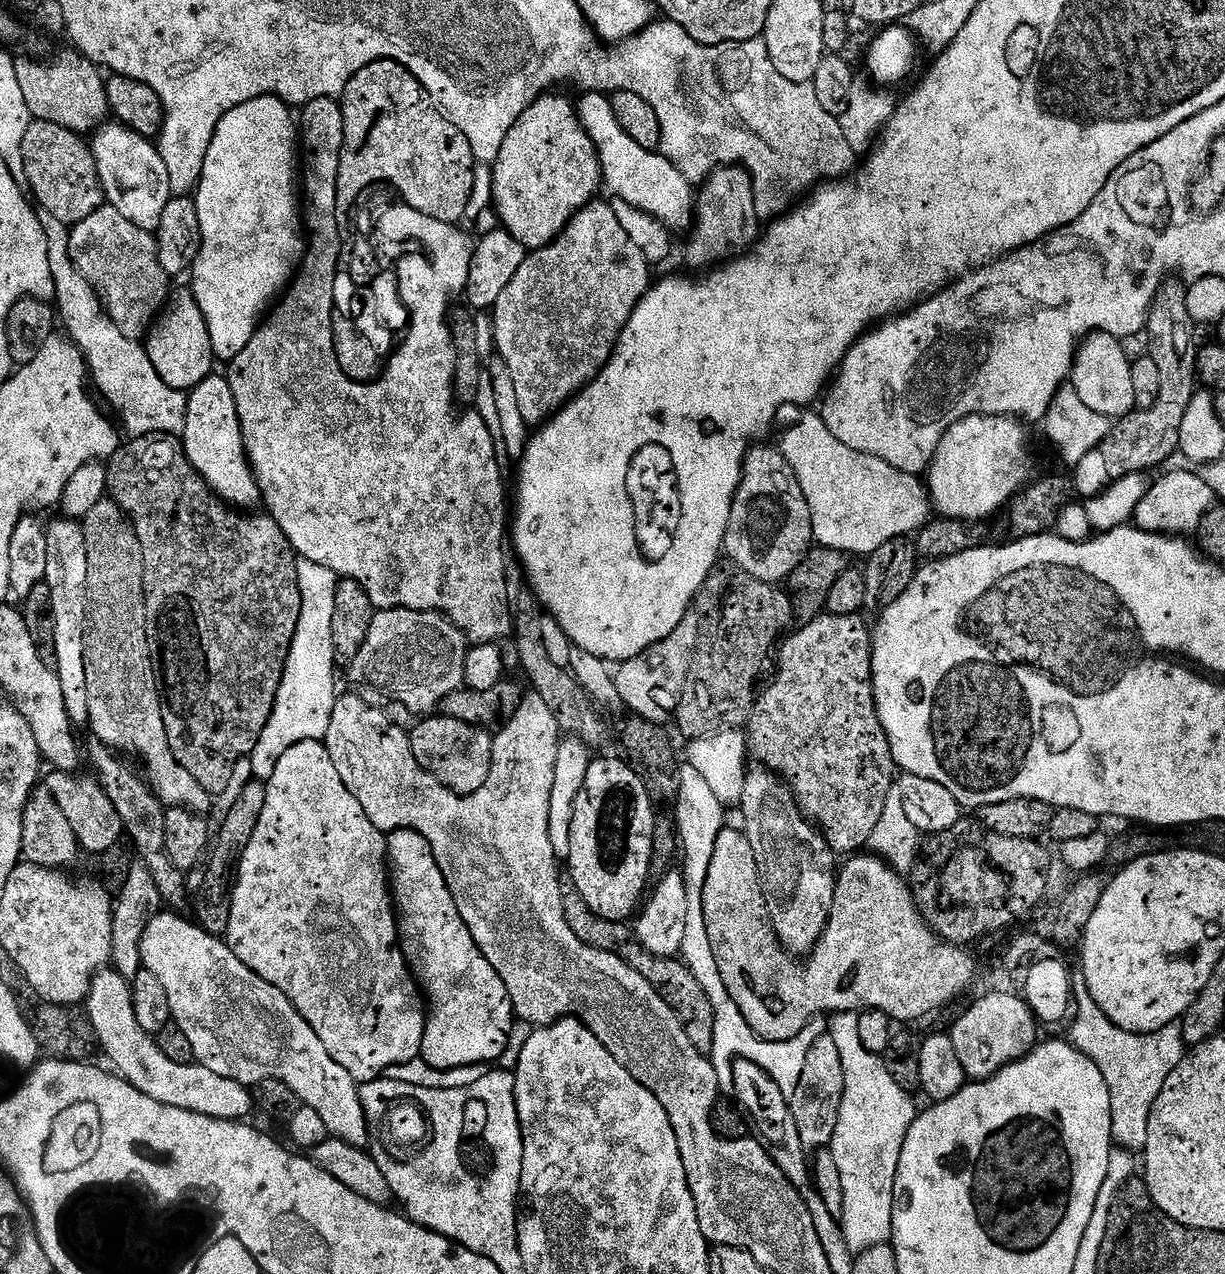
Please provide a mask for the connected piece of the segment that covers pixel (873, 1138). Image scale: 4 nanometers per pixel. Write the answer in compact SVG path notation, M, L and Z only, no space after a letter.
M834 1030L829 1035L838 1047L844 1080L839 1122L830 1145L842 1181L842 1212L839 1222L840 1229L846 1234L846 1246L850 1246L853 1254L859 1254L879 1244L887 1244L892 1239L894 1178L897 1177L898 1162L901 1161L906 1134L918 1115L918 1108L914 1106L913 1095L892 1080L886 1060L881 1055L866 1050L855 1030Z

